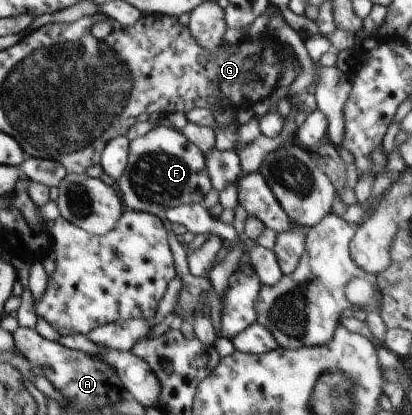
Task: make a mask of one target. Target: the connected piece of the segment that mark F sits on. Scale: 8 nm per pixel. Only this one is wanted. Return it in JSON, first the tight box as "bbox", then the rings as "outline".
{"bbox":[117,121,213,220],"outline":[[[166,121],[129,143],[128,164],[117,182],[125,209],[151,213],[161,220],[167,219],[167,209],[200,204],[213,188],[203,151]]]}

